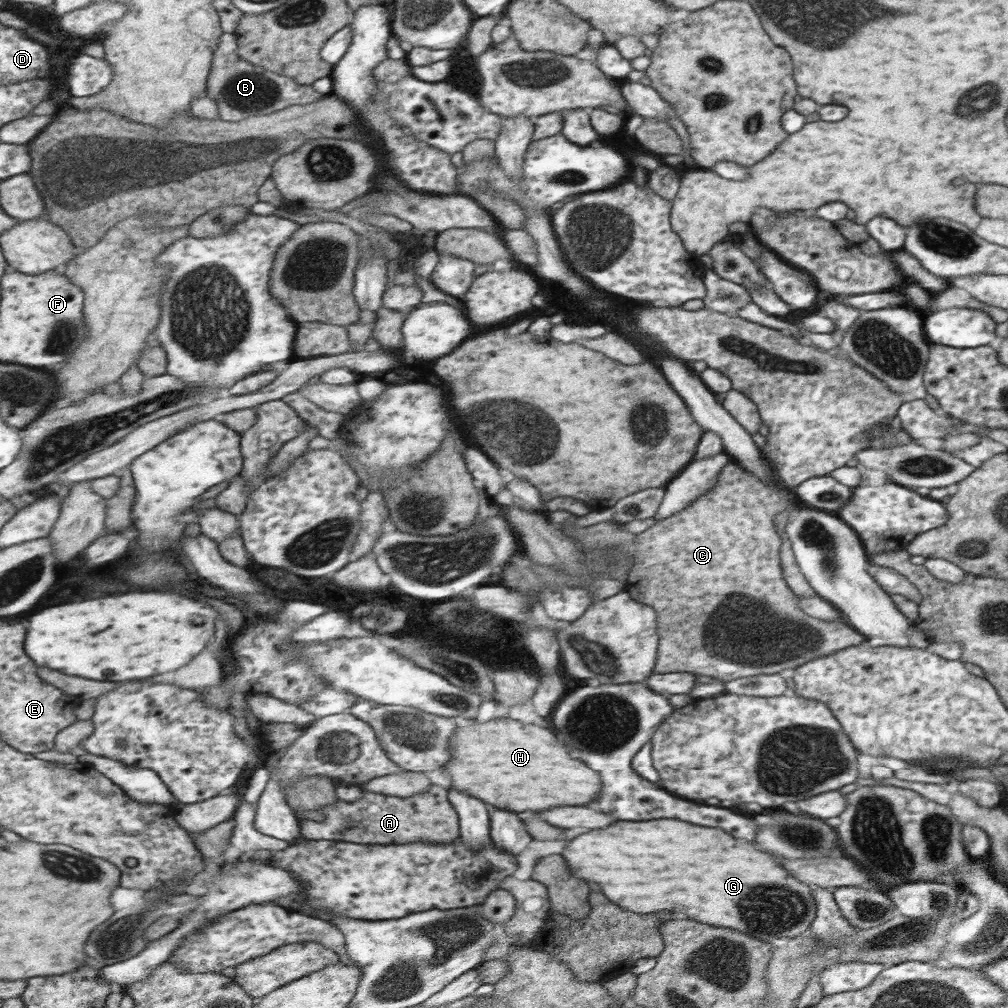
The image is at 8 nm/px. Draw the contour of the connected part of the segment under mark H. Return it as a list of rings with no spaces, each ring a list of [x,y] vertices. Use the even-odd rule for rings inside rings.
[[[497,718],[483,724],[469,724],[456,727],[455,744],[451,744],[451,752],[455,752],[455,760],[448,760],[447,772],[451,776],[451,786],[475,796],[495,808],[509,808],[513,812],[523,810],[547,810],[555,806],[583,806],[599,794],[601,780],[599,774],[587,768],[583,762],[569,758],[567,748],[555,742],[555,734],[549,728],[521,724],[509,718]]]

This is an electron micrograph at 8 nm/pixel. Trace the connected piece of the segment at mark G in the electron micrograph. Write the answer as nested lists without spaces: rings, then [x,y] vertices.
[[[681,820],[615,822],[603,830],[589,830],[587,834],[575,836],[567,842],[561,856],[567,856],[567,864],[575,868],[575,876],[595,882],[603,892],[607,892],[607,898],[624,911],[647,914],[675,910],[683,912],[691,920],[709,926],[733,928],[749,934],[750,938],[771,944],[782,938],[798,942],[815,919],[816,902],[810,885],[791,876],[769,854],[757,850],[751,842],[737,840],[719,828],[699,828]]]

